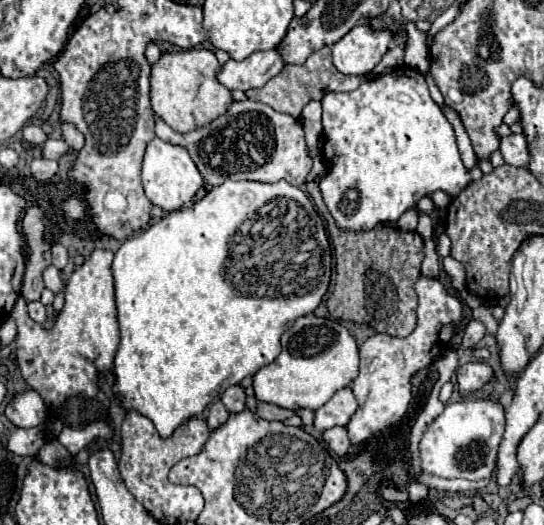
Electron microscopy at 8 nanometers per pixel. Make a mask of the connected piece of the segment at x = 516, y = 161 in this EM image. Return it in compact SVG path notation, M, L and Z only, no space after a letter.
M510 135L504 137L500 143L500 153L504 161L512 167L528 167L528 149L524 135Z

